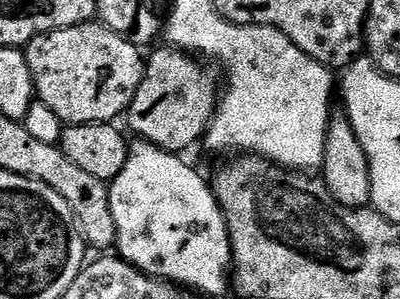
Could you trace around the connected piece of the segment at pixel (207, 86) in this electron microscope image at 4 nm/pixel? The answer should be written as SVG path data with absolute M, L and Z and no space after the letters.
M172 47L164 48L154 48L154 53L148 54L145 74L139 83L139 91L135 91L135 99L128 107L127 118L140 140L149 141L168 153L181 155L184 149L204 138L217 110L219 85L213 82L212 75L200 65L202 62L196 56Z

